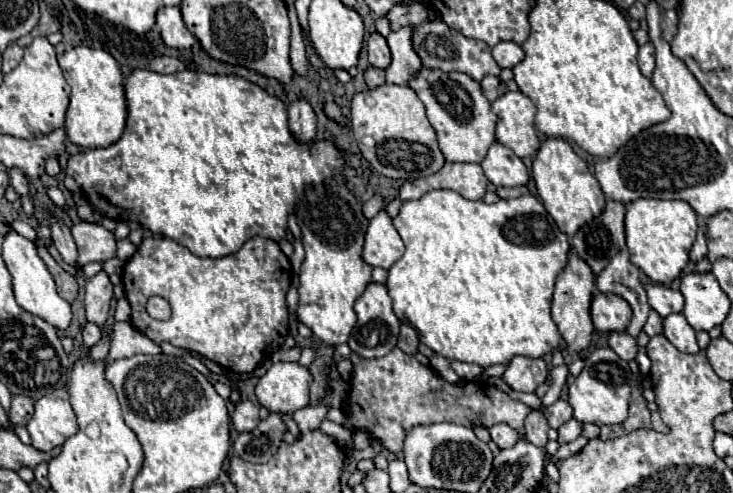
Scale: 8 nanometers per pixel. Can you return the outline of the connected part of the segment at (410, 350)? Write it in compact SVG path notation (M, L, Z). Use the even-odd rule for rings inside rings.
M410 324L400 326L400 336L398 336L398 348L406 354L416 354L418 352L418 334Z

